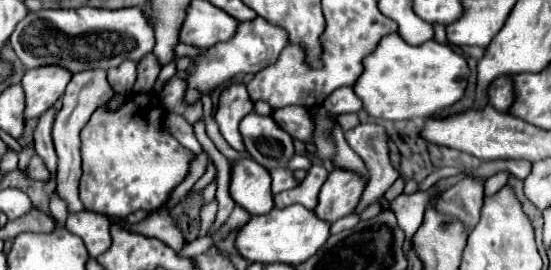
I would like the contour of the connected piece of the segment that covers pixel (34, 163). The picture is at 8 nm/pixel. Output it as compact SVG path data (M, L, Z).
M36 155L32 157L26 173L28 173L28 177L38 179L38 181L50 181L50 173L44 169L44 165L40 163L40 157L36 157Z

